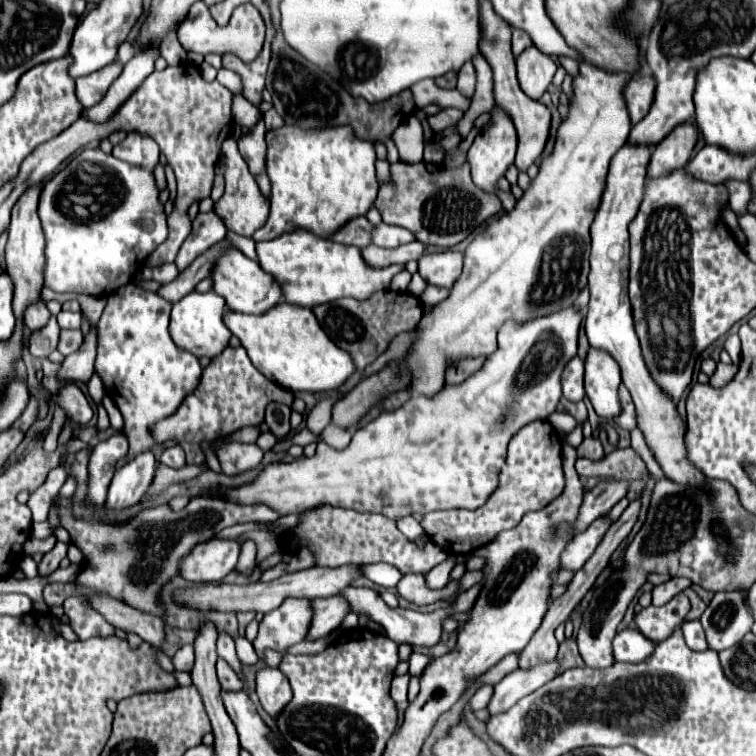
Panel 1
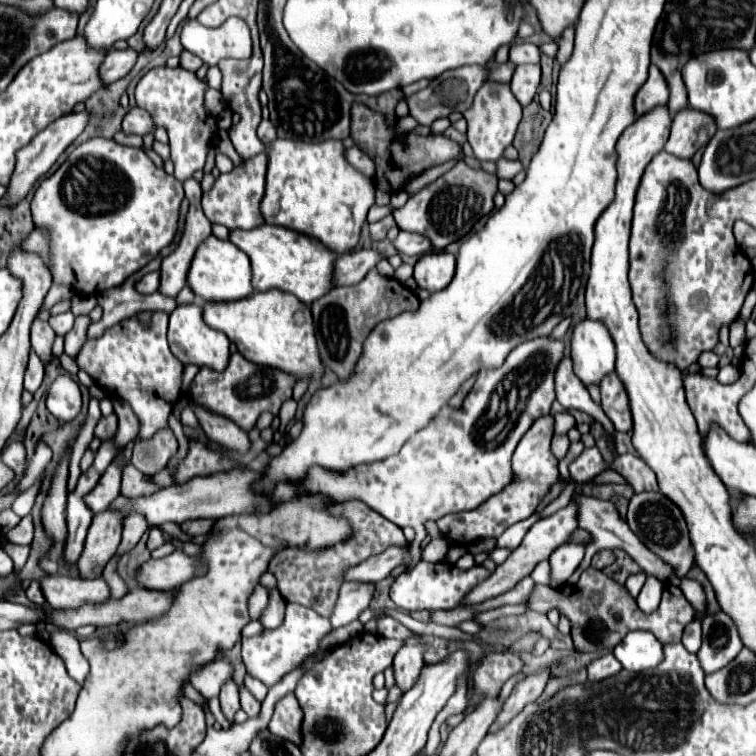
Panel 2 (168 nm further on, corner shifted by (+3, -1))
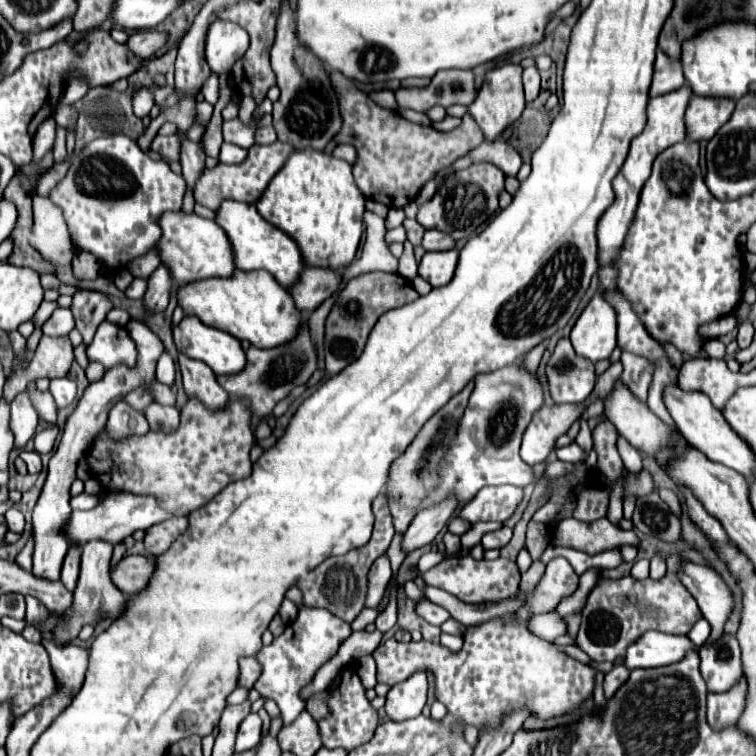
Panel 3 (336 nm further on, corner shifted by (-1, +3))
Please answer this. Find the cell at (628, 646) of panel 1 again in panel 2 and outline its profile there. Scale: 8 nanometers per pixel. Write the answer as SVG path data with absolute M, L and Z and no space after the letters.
M635 630L613 648L613 654L625 670L641 672L661 662L661 642L651 632Z

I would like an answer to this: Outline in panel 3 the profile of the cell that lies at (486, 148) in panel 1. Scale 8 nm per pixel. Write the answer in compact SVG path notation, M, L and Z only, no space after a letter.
M505 64L501 68L493 68L485 72L485 80L477 92L477 100L469 106L469 114L475 118L475 122L483 130L485 140L495 140L509 124L513 124L521 116L525 108L521 72L523 68L519 64Z

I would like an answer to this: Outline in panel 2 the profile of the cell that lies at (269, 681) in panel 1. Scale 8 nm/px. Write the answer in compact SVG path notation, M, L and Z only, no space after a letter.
M289 692L275 704L275 712L271 716L269 730L285 740L293 740L295 744L299 744L301 742L299 728L301 728L301 706L299 706L295 694Z

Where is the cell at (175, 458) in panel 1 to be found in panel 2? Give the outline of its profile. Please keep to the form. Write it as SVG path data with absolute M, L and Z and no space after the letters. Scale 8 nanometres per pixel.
M157 432L157 436L153 436L153 440L141 440L141 444L137 444L137 448L133 448L133 458L131 464L141 470L143 474L157 474L167 462L169 458L177 452L177 440L173 436L173 432Z

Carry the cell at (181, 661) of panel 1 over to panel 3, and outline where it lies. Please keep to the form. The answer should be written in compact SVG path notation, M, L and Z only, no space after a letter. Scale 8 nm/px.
M255 658L241 660L241 676L239 676L241 686L253 688L253 684L257 682L259 676L261 676L261 664Z

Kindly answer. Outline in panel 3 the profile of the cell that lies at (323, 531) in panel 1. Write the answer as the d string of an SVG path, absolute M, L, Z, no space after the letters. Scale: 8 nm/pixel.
M379 494L373 502L373 514L375 514L375 528L373 528L373 536L371 540L361 546L355 548L339 558L327 558L323 564L319 564L315 570L311 570L307 576L301 576L297 582L297 588L301 588L303 592L303 602L305 606L311 608L325 608L331 614L335 614L337 618L345 620L345 622L353 622L359 612L365 608L365 596L367 596L367 574L371 564L377 560L377 556L385 554L391 540L393 540L393 522L391 522L391 512L387 506L387 500L383 494Z

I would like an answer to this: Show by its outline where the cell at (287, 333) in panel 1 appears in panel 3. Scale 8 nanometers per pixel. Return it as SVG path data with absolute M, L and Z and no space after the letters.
M235 268L227 278L183 284L177 290L177 304L183 308L185 316L197 316L205 326L229 332L237 340L249 340L257 348L275 348L277 344L285 344L285 340L291 340L301 326L301 312L297 312L289 292L265 270L245 272Z

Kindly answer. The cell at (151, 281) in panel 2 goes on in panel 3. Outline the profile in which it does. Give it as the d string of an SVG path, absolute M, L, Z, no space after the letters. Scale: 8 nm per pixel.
M135 278L135 280L131 282L131 286L125 290L125 298L139 300L139 298L143 298L145 288L147 288L147 282L145 282L145 280L141 280L141 278Z

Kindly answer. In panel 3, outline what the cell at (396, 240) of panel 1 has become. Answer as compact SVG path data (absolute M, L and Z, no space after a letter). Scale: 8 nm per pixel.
M427 230L423 236L425 250L455 250L455 246L457 246L457 242L441 230Z

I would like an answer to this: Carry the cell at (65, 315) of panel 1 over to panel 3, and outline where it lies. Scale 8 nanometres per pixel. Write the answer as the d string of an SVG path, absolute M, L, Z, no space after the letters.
M57 308L51 318L41 326L41 332L45 336L67 336L71 330L75 328L75 322L73 322L73 314L69 308Z

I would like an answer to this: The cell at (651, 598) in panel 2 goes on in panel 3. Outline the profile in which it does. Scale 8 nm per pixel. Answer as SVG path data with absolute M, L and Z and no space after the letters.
M655 554L650 561L649 577L659 580L659 576L663 576L663 572L665 572L665 558L661 554Z

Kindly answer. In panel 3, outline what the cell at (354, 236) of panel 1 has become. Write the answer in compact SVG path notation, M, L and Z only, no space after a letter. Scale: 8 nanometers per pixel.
M405 220L405 224L403 224L405 228L407 228L407 238L409 238L409 242L417 248L417 246L421 246L421 240L423 240L423 234L425 234L425 228L417 222L417 220Z

